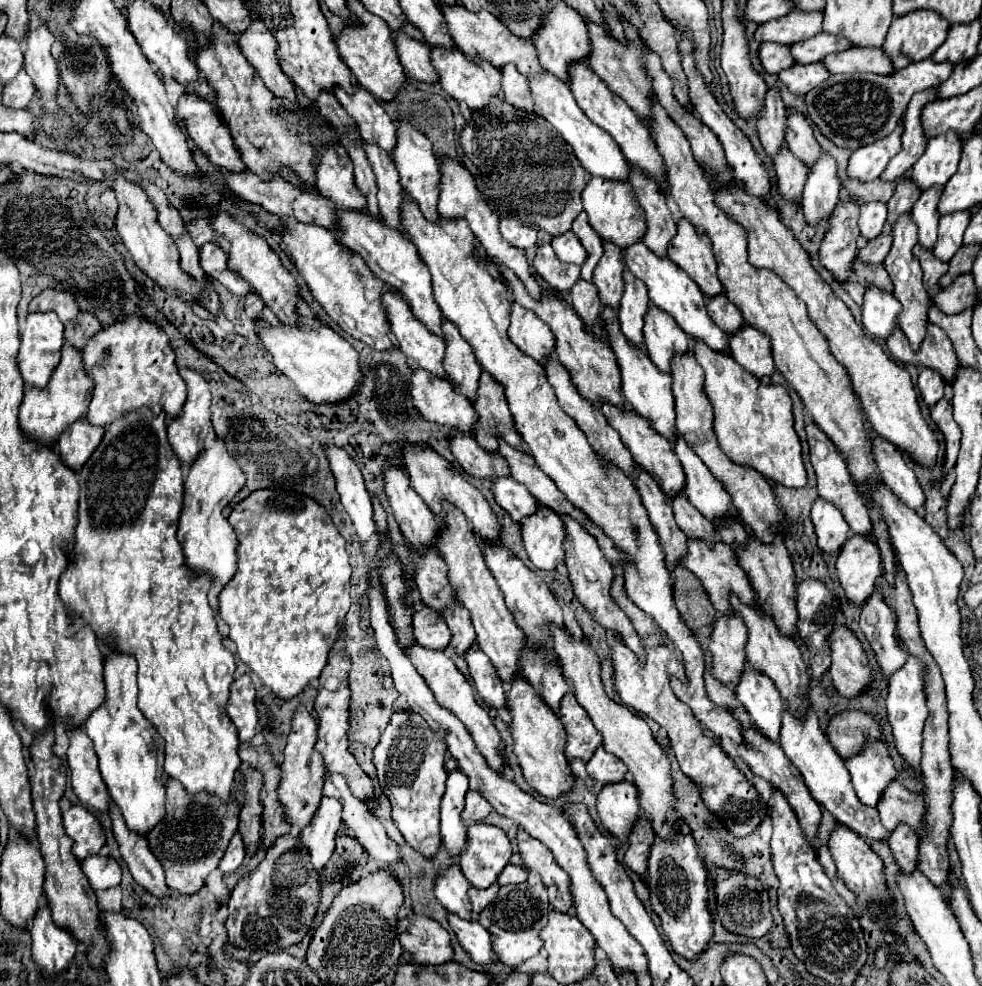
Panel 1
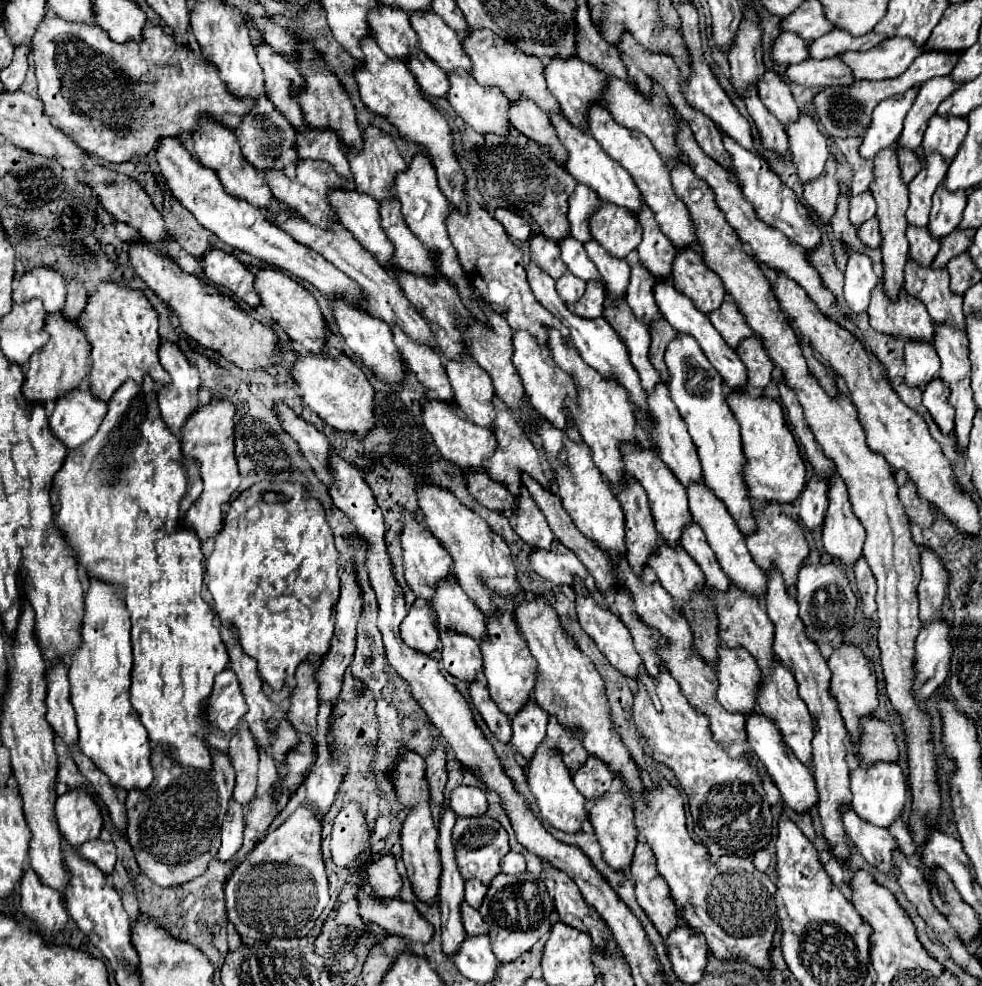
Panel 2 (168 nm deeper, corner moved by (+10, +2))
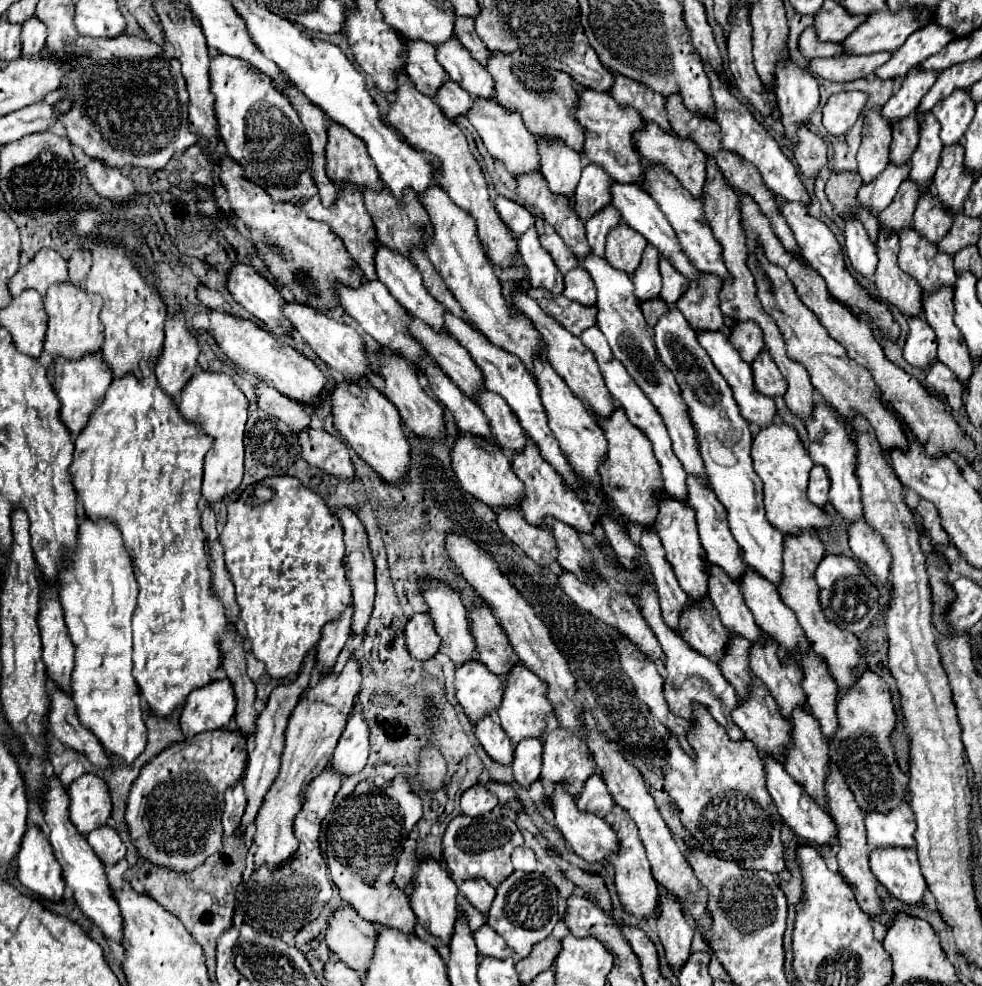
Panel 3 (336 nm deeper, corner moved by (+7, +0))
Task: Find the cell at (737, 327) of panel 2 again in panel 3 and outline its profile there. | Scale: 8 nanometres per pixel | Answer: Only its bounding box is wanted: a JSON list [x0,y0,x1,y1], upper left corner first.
[728,322,764,364]

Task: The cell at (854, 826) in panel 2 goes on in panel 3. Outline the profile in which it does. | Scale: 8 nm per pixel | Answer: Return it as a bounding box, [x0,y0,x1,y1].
[870,848,926,906]

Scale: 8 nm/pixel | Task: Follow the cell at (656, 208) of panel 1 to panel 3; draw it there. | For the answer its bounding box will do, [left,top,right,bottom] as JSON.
[660,258,688,306]

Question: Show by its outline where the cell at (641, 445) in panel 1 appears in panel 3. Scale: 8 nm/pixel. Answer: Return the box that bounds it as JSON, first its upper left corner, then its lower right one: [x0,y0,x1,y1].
[656,496,708,600]

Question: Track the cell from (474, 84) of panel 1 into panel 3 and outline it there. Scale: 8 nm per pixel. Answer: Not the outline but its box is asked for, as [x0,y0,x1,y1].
[466,98,540,176]

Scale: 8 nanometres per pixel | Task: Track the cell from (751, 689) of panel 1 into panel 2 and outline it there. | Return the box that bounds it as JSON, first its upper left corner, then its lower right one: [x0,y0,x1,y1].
[745,712,817,812]

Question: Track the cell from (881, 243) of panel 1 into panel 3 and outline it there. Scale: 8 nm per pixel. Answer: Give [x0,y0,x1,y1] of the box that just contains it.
[878,178,920,230]

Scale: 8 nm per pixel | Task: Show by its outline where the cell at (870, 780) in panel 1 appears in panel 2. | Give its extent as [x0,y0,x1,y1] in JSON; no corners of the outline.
[851,762,907,828]

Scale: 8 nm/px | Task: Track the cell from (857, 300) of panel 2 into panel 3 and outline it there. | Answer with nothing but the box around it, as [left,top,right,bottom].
[844,218,876,276]

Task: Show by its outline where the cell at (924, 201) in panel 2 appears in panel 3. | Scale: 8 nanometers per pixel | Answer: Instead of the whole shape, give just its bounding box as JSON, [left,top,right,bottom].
[910,112,944,192]

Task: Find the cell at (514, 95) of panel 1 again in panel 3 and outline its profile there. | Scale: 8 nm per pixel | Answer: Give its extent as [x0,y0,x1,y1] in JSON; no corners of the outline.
[538,140,582,202]

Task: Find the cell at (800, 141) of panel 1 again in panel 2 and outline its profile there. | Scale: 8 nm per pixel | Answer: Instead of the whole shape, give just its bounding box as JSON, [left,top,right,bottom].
[757,72,799,128]

